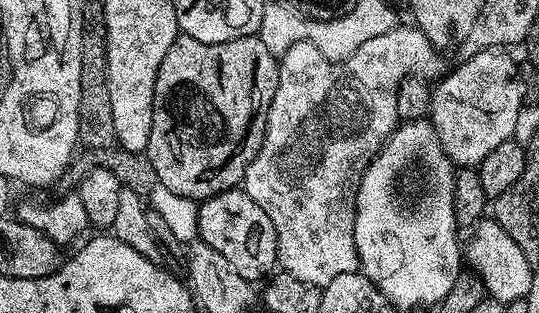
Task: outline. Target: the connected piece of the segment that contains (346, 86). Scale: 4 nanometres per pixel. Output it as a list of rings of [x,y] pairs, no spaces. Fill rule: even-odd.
[[[397,24],[390,32],[385,32],[382,36],[374,36],[374,40],[366,40],[366,44],[362,44],[362,48],[358,48],[342,62],[331,62],[329,58],[324,58],[322,52],[318,52],[318,48],[314,48],[314,44],[309,42],[294,43],[279,59],[280,79],[278,80],[278,88],[267,103],[268,123],[264,126],[260,149],[251,155],[245,169],[242,189],[244,193],[250,196],[250,200],[254,200],[254,204],[258,204],[258,208],[262,208],[262,212],[266,212],[266,216],[270,216],[270,220],[274,224],[276,229],[276,260],[283,273],[298,276],[298,280],[306,280],[306,284],[323,288],[330,284],[330,280],[334,280],[334,276],[350,274],[357,269],[354,220],[356,219],[356,189],[360,187],[360,177],[364,175],[364,170],[372,163],[372,159],[380,153],[384,143],[396,131],[396,127],[401,121],[398,116],[400,85],[411,77],[417,80],[423,80],[423,78],[440,80],[444,78],[446,74],[444,58],[445,55],[437,50],[415,25]]]

